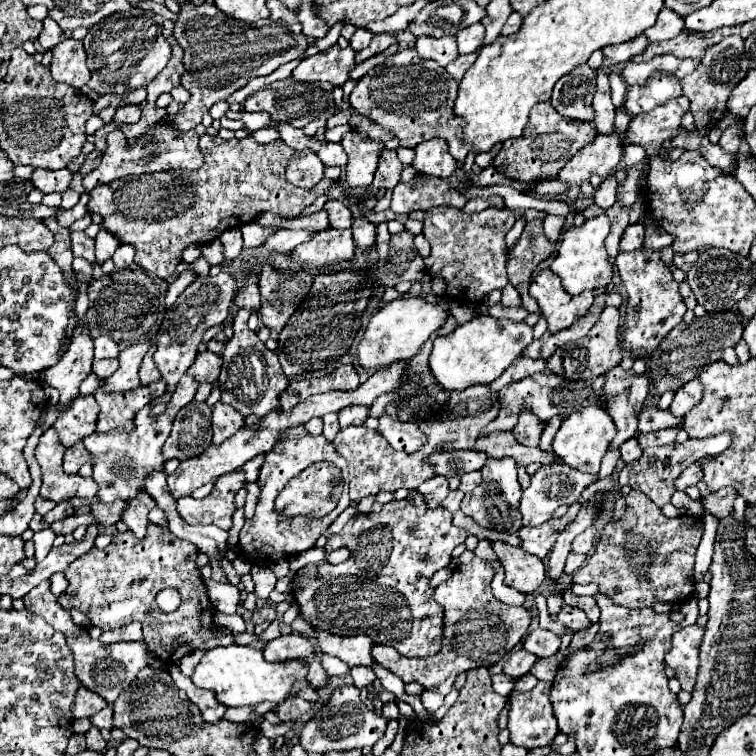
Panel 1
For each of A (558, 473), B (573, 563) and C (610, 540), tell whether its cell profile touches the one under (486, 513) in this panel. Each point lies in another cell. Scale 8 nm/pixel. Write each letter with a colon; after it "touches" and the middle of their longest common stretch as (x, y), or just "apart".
A: touches (518, 508)
B: apart
C: apart

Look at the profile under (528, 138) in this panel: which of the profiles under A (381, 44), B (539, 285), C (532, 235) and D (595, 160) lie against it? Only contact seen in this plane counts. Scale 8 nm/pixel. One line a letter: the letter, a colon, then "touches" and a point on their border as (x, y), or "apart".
A: apart
B: apart
C: apart
D: touches (575, 153)

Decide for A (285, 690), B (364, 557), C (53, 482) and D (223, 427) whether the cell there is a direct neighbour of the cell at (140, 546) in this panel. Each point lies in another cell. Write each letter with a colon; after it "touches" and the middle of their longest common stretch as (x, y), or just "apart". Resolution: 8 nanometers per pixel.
A: touches (221, 645)
B: apart
C: apart
D: apart

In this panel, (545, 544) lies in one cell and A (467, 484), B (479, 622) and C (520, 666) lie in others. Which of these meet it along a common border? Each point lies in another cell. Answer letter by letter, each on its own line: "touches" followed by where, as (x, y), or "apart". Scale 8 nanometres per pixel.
A: apart
B: apart
C: apart

